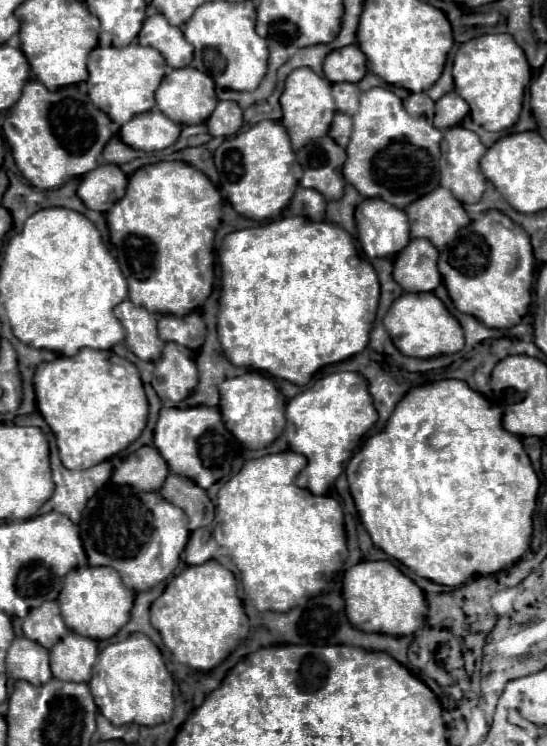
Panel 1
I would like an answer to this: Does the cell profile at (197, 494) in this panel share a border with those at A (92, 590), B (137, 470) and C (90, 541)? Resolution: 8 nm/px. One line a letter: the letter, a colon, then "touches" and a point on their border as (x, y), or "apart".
A: apart
B: touches (164, 481)
C: touches (172, 503)

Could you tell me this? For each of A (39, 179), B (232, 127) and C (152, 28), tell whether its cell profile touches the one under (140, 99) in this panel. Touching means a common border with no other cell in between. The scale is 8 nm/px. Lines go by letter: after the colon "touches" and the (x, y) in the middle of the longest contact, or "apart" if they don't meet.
A: touches (98, 107)
B: apart
C: touches (156, 50)

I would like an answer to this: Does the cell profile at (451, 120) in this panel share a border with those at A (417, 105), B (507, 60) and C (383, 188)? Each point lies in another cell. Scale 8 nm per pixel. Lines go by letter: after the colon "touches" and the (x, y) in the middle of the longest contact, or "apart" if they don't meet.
A: touches (434, 111)
B: touches (464, 100)
C: touches (435, 126)

